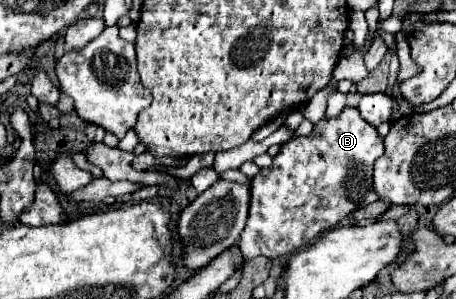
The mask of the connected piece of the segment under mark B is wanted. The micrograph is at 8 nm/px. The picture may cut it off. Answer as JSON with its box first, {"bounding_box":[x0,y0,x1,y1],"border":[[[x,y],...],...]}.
{"bounding_box":[238,106,382,260],"border":[[[344,106],[336,118],[316,122],[310,136],[284,142],[272,166],[252,178],[250,214],[238,242],[244,260],[292,254],[340,224],[354,210],[380,200],[372,188],[372,168],[382,154],[382,138],[354,106]]]}

